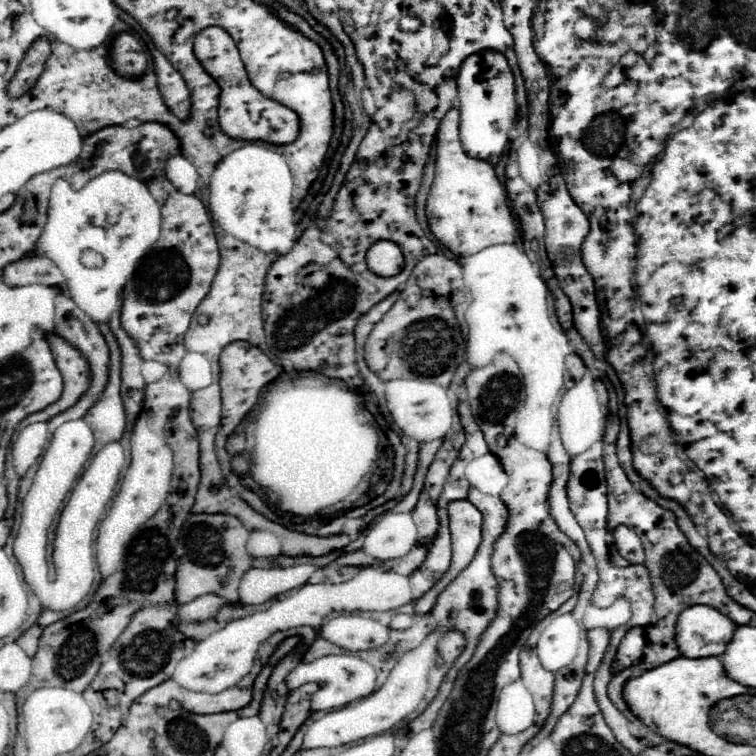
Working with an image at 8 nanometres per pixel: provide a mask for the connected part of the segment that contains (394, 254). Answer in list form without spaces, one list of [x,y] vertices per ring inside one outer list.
[[[379,240],[367,252],[367,266],[377,276],[389,278],[401,272],[403,268],[403,254],[395,242]]]

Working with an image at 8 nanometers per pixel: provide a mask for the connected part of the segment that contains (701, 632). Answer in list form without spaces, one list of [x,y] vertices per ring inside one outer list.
[[[689,606],[679,614],[675,640],[683,656],[721,656],[733,638],[737,624],[711,606]]]

